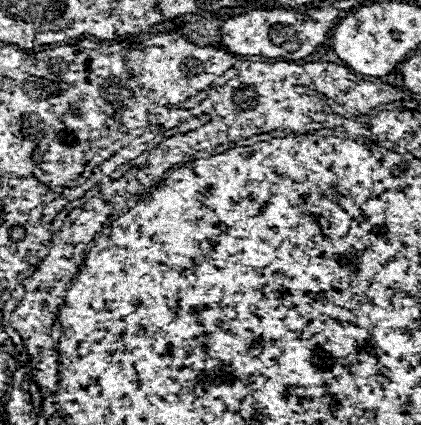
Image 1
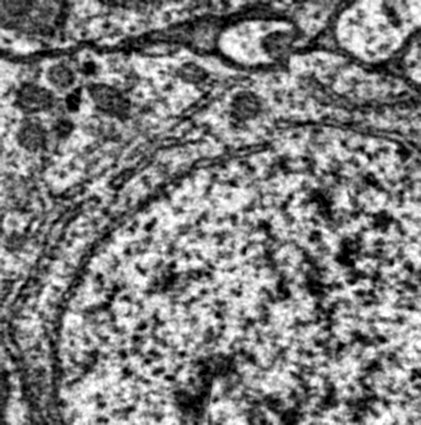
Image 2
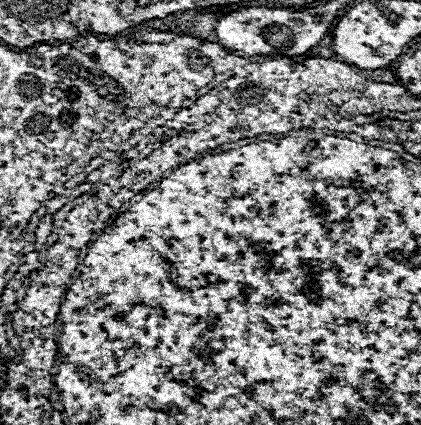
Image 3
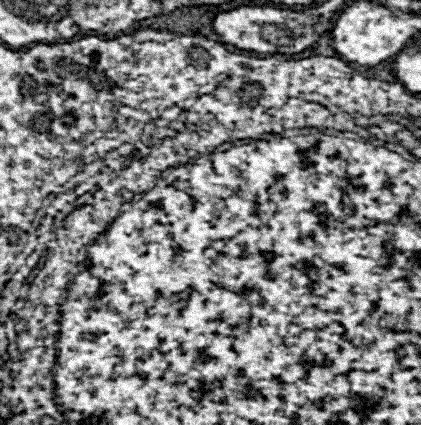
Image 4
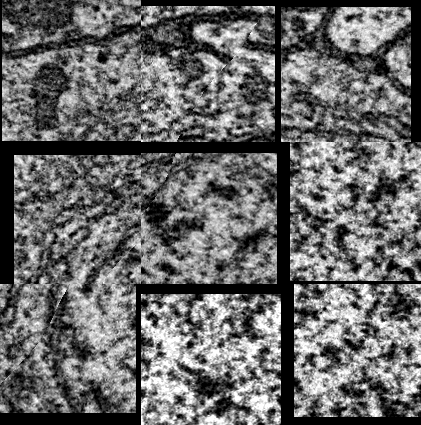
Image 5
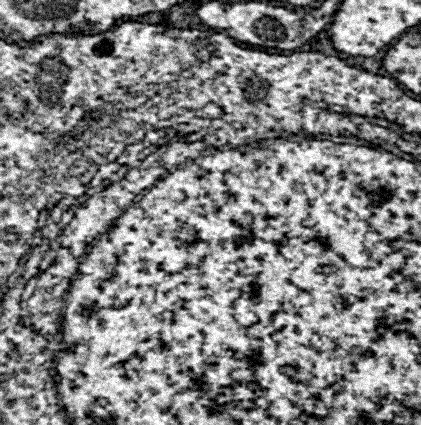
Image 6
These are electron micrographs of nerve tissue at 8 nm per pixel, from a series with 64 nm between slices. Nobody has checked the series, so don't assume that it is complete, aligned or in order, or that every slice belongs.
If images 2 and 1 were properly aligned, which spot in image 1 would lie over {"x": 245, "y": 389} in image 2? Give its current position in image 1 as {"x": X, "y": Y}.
{"x": 244, "y": 399}

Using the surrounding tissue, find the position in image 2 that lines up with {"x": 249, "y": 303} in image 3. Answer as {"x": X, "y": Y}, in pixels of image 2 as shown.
{"x": 250, "y": 293}

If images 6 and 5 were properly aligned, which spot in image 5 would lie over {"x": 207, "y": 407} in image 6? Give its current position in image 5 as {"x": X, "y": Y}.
{"x": 213, "y": 407}

